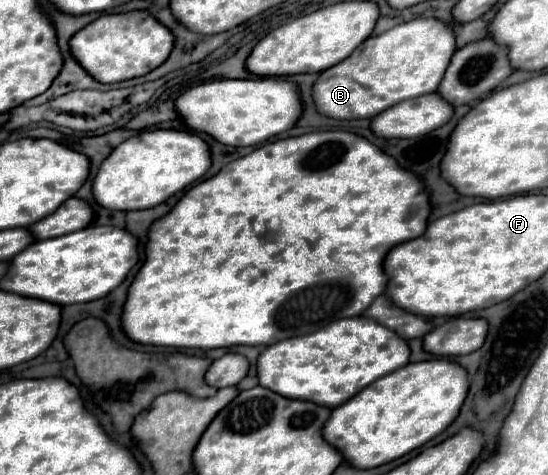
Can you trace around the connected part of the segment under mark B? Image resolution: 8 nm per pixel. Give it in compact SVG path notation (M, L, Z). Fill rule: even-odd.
M437 19L401 23L381 35L365 39L347 59L319 73L313 103L319 115L331 119L369 119L395 103L433 93L455 53L455 35Z

